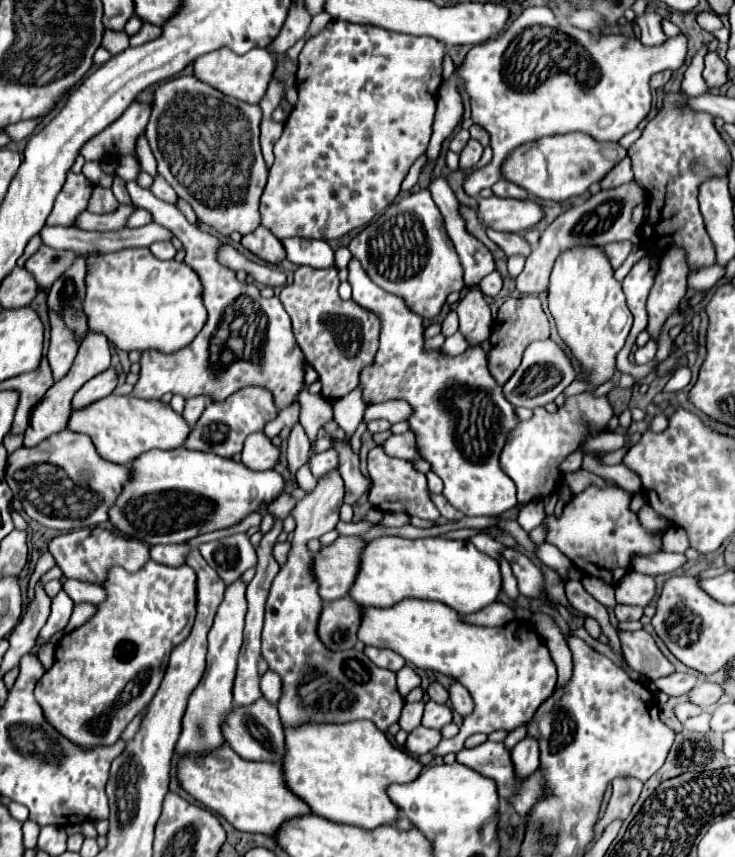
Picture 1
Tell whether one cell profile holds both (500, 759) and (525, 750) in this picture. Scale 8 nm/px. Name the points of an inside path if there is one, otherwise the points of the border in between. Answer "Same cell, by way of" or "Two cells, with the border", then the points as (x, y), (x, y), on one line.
Two cells, with the border (510, 750), (514, 771), (517, 773), (517, 776), (519, 776), (521, 780), (527, 779), (532, 773), (535, 773), (539, 768)

